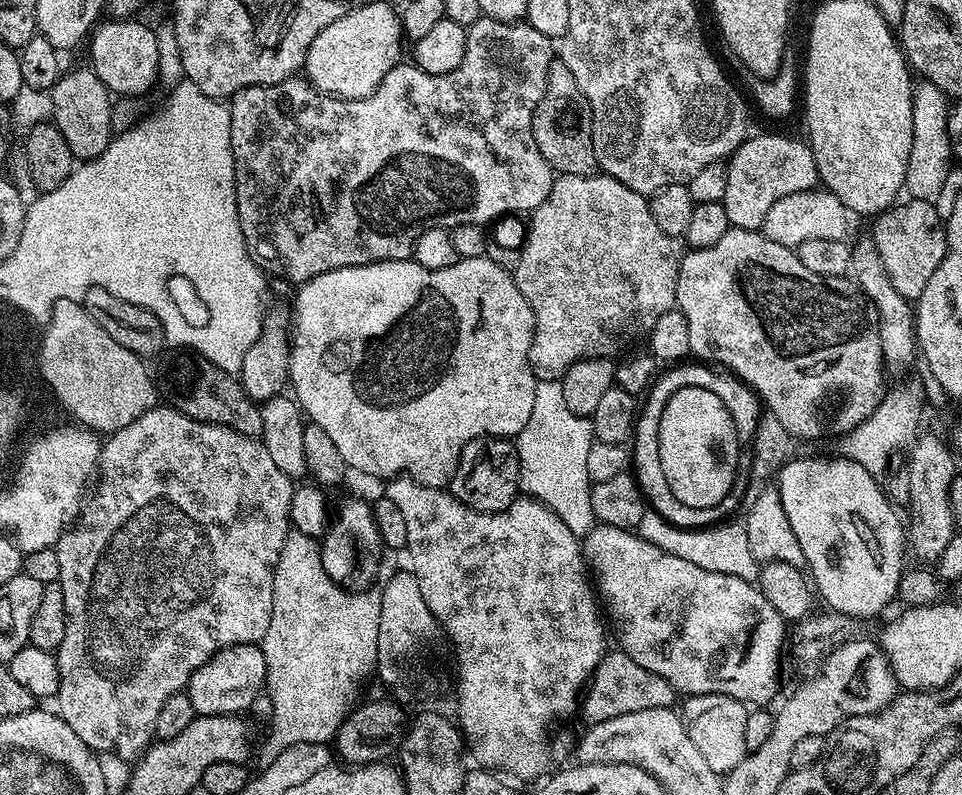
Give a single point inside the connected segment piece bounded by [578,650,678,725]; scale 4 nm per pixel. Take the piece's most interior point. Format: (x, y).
(619, 686)

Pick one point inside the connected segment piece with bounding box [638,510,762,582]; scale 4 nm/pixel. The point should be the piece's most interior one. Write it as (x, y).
(724, 548)

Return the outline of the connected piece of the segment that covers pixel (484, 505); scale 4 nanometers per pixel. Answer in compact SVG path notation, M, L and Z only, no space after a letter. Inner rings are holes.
M479 436L462 450L460 461L450 481L450 491L458 502L479 512L501 512L518 499L522 488L522 452L511 439L502 436Z

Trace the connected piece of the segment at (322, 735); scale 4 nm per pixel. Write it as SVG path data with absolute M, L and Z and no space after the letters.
M295 530L289 531L286 542L282 546L282 554L278 560L276 574L274 576L274 598L272 599L272 617L270 618L270 630L266 630L262 641L264 657L267 666L267 682L265 684L266 696L269 696L272 704L272 728L262 743L258 752L258 768L266 769L278 758L283 751L296 745L327 744L329 745L341 728L348 715L357 705L358 699L353 693L360 680L366 677L369 672L375 669L377 650L378 650L378 618L382 614L382 602L380 601L380 592L376 590L365 590L362 592L350 592L346 588L334 583L330 574L326 574L323 566L323 560L320 557L320 544L315 539Z

